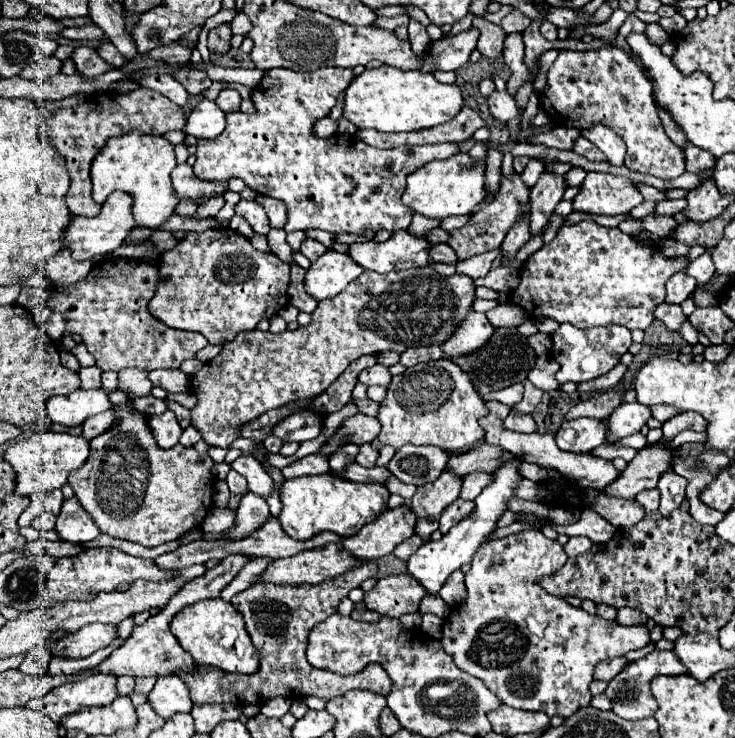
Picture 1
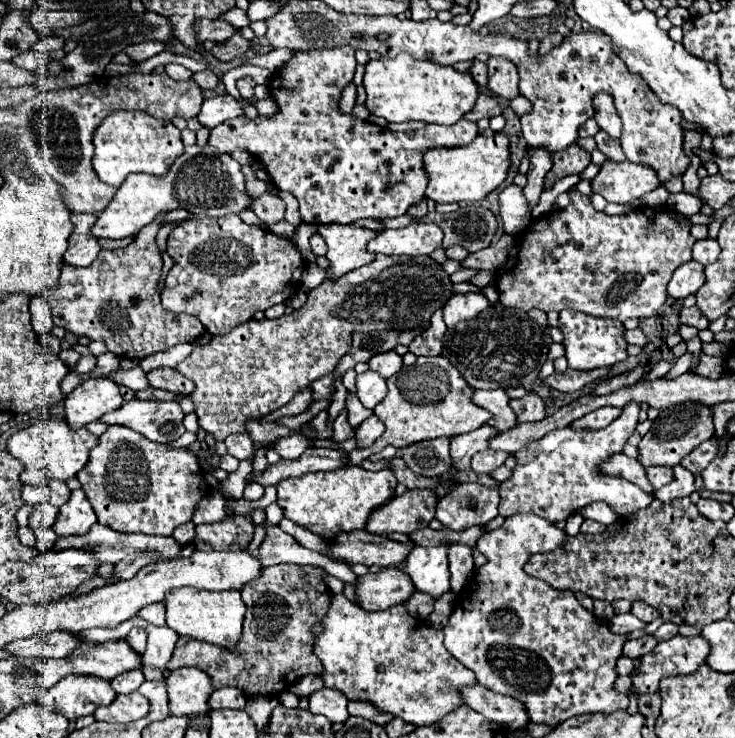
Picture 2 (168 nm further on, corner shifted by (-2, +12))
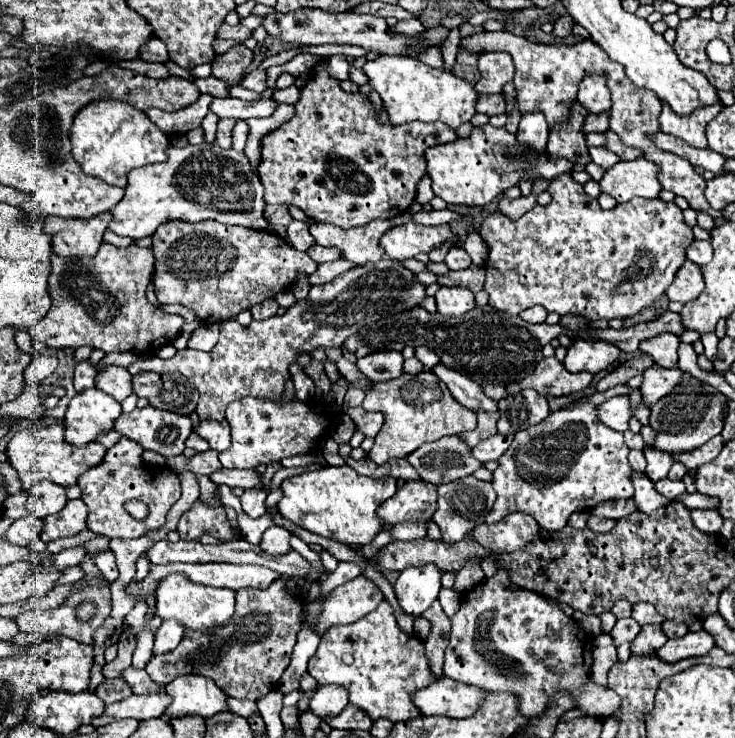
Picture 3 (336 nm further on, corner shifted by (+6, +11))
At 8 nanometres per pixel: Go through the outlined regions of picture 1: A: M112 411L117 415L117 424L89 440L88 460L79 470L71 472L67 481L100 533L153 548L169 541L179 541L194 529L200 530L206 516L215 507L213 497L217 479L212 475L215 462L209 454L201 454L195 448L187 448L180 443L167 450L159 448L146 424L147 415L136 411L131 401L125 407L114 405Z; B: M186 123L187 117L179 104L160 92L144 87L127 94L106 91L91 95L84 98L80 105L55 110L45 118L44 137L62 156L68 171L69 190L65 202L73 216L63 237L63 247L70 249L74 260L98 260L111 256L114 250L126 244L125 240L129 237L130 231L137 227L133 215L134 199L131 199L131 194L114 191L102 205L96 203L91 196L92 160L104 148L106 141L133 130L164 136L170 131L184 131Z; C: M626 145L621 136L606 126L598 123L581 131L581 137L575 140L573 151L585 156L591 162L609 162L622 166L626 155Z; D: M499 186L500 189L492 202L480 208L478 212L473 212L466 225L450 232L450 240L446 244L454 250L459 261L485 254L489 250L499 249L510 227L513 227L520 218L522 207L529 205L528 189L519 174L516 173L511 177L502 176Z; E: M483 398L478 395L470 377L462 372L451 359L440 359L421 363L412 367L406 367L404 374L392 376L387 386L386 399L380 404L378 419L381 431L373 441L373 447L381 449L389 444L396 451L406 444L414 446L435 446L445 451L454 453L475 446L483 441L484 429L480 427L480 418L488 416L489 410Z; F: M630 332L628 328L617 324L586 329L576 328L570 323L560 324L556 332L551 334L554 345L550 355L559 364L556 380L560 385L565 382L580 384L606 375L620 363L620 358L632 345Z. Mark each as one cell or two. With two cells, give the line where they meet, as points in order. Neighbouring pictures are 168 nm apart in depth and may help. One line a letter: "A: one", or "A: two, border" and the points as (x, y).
A: one
B: two, border (102, 205), (96, 215), (73, 216)
C: two, border (581, 137), (586, 137), (592, 142), (607, 160)
D: one
E: one
F: one

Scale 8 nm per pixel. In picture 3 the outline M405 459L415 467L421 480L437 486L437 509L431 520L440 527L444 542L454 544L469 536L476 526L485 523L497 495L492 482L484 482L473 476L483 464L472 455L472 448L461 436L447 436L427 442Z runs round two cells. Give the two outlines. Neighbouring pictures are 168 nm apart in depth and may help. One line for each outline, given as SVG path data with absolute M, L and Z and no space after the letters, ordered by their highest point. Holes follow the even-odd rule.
M459 435L427 442L405 459L415 467L421 480L435 486L473 476L483 466L472 455L472 448Z
M475 476L437 486L437 509L431 520L440 527L442 540L454 544L469 536L476 526L485 523L496 497L492 482L484 482Z

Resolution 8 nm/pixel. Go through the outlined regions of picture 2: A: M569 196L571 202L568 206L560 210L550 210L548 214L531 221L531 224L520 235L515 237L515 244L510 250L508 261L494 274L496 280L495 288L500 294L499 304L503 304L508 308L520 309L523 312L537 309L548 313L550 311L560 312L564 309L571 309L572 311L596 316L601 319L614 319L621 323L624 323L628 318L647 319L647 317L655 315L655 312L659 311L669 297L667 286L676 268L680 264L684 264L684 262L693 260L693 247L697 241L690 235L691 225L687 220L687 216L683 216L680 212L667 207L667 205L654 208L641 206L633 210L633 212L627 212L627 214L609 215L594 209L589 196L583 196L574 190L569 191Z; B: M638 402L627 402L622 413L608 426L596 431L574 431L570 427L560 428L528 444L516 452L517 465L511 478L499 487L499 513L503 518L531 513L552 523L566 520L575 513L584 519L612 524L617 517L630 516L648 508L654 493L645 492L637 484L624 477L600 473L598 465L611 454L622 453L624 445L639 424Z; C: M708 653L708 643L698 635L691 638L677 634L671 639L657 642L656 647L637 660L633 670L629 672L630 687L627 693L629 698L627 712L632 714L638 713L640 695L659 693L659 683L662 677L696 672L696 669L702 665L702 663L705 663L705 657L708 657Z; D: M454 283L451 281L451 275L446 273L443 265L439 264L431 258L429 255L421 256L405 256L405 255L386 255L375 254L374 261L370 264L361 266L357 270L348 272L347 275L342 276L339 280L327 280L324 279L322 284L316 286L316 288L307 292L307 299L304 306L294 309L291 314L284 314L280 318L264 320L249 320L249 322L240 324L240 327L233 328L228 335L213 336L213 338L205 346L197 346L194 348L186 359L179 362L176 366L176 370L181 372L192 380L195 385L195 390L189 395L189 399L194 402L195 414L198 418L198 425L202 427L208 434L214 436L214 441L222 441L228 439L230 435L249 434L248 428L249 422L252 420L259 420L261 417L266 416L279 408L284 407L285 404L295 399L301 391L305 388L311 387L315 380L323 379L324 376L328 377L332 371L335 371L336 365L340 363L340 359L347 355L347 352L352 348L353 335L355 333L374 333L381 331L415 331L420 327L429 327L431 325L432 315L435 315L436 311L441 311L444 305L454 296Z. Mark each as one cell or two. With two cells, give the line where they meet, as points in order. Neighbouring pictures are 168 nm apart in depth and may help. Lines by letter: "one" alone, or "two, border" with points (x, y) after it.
A: one
B: two, border (579, 512), (585, 504), (600, 500), (617, 516)
C: one
D: one

